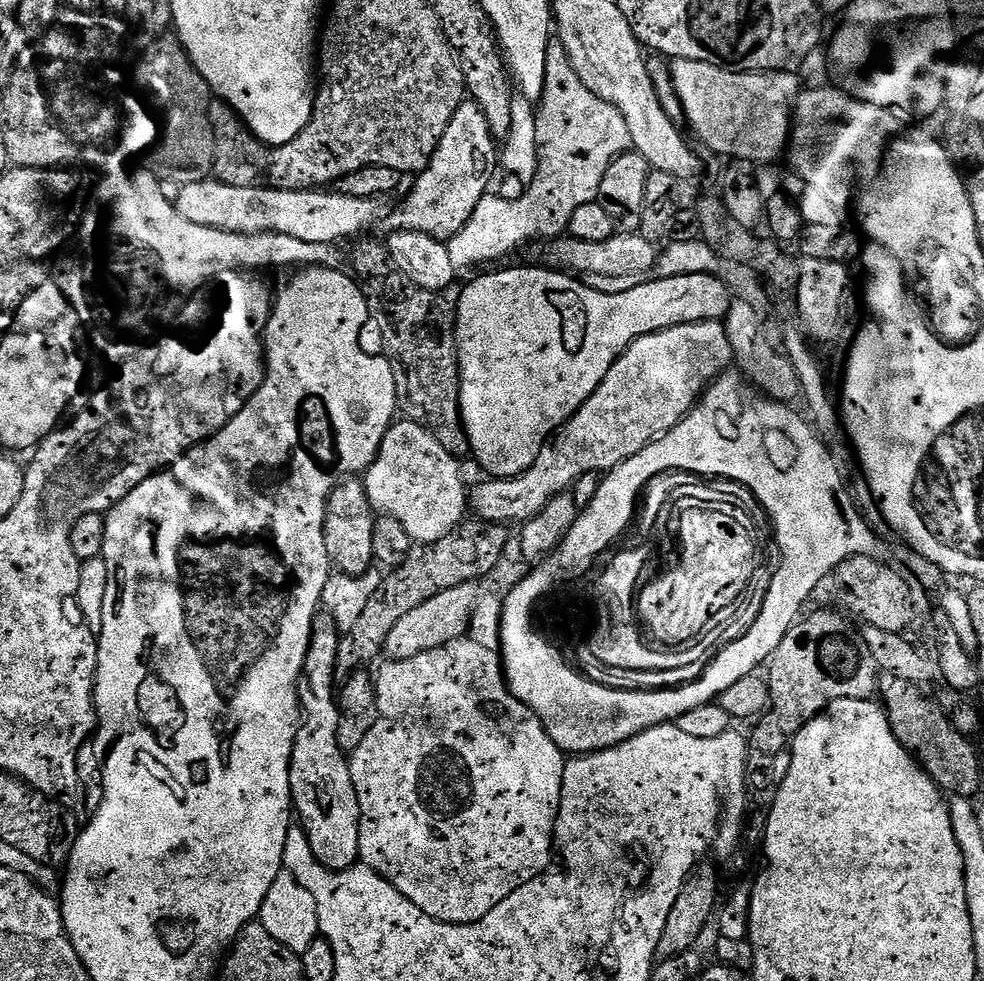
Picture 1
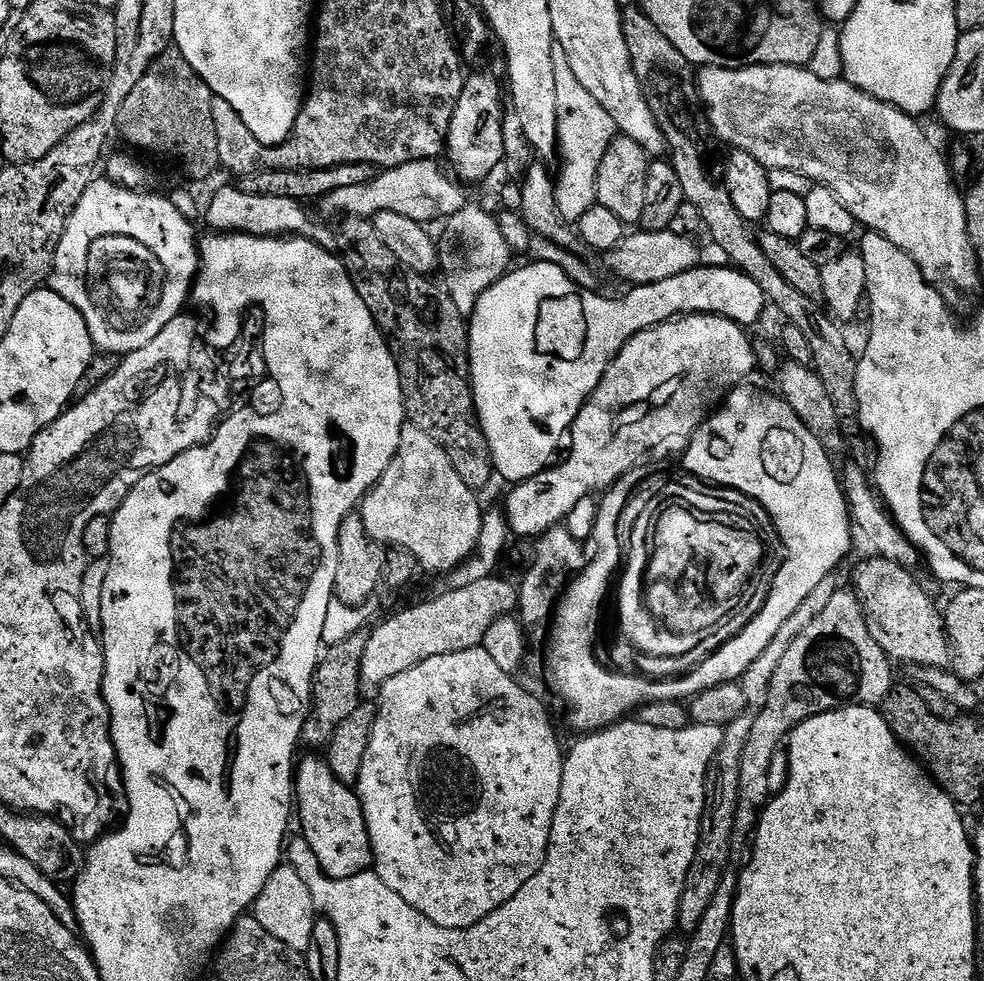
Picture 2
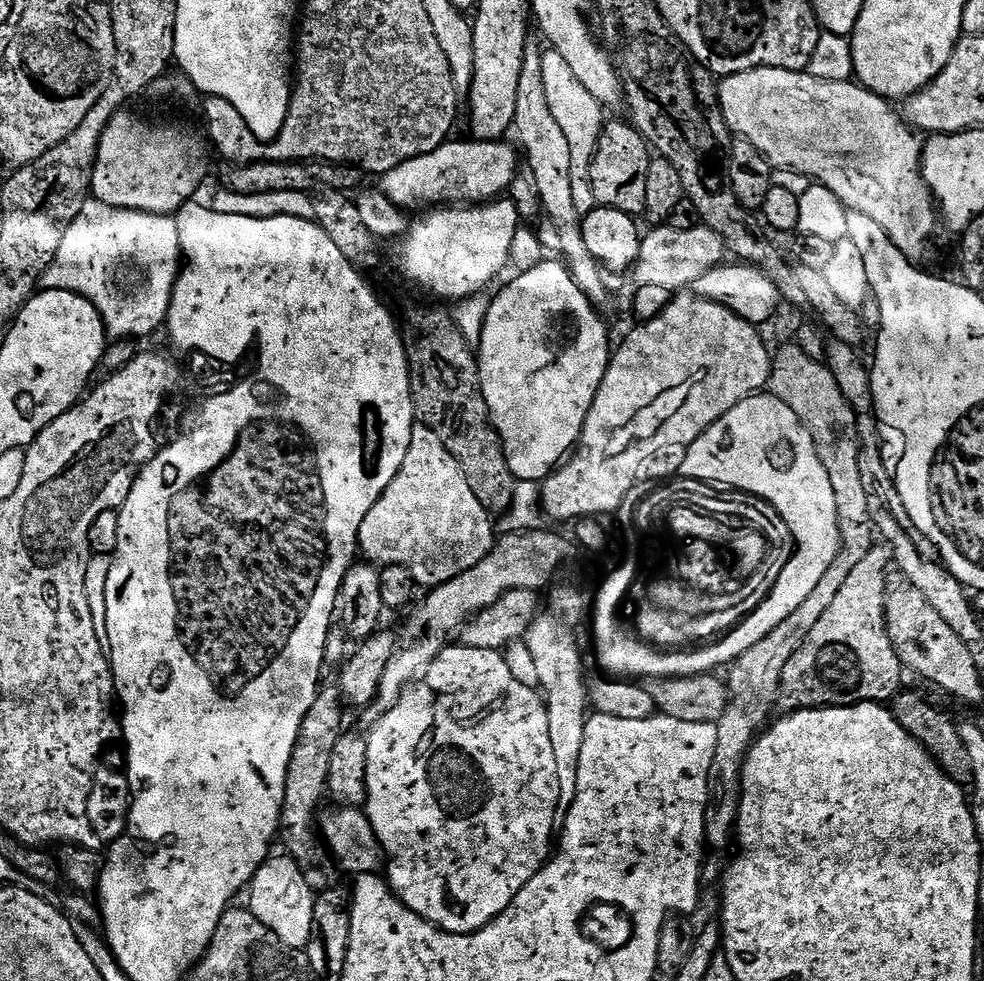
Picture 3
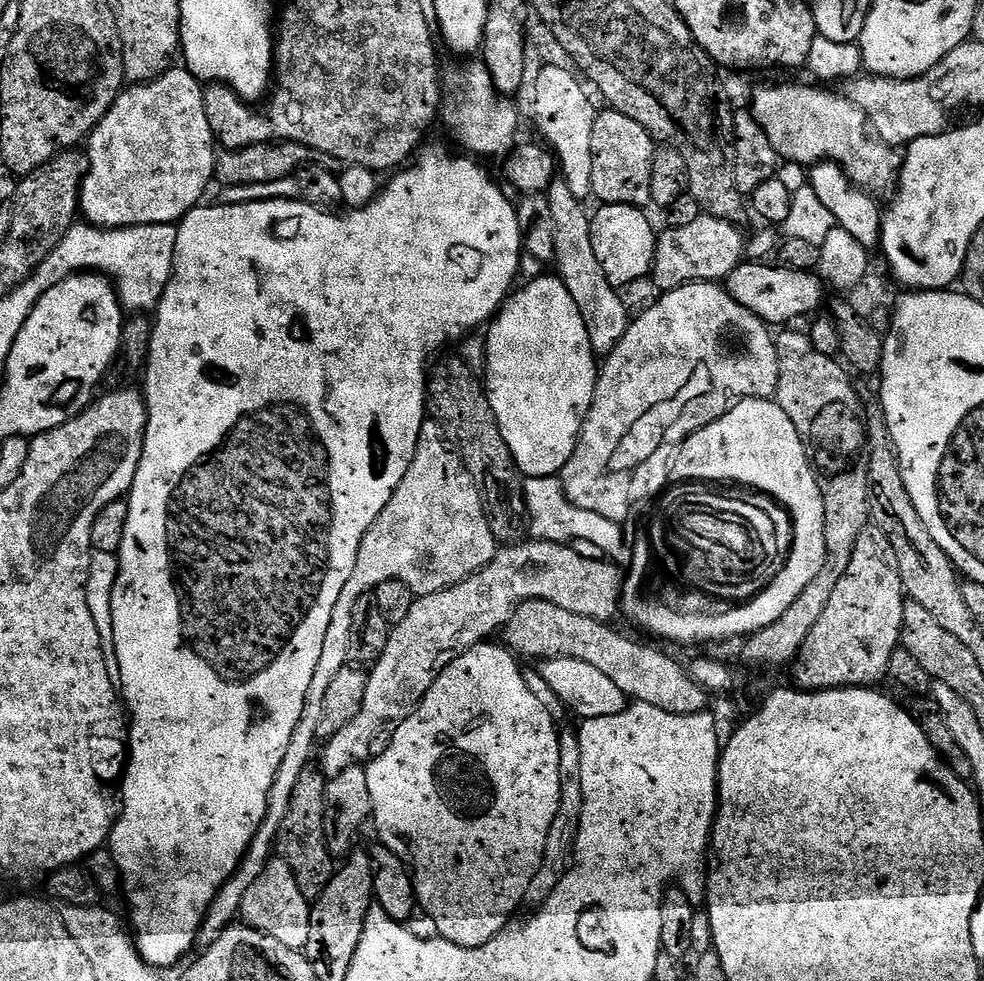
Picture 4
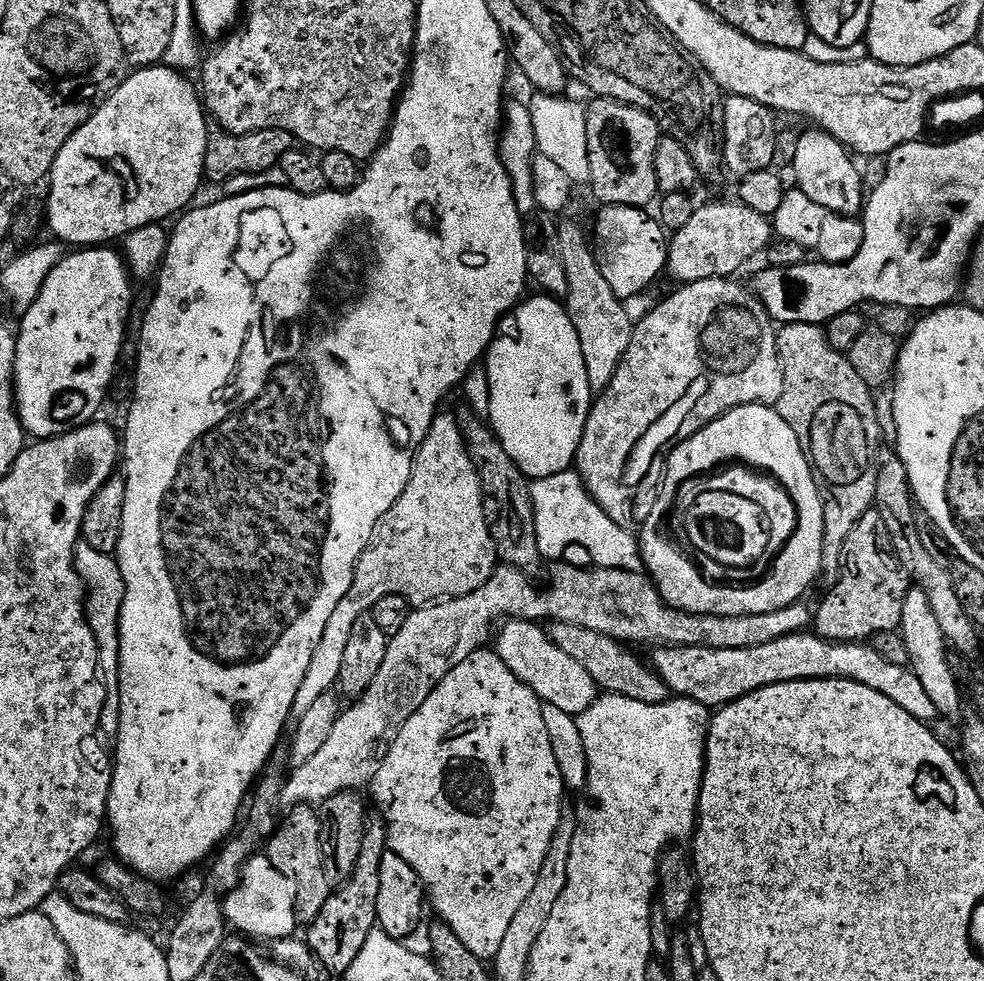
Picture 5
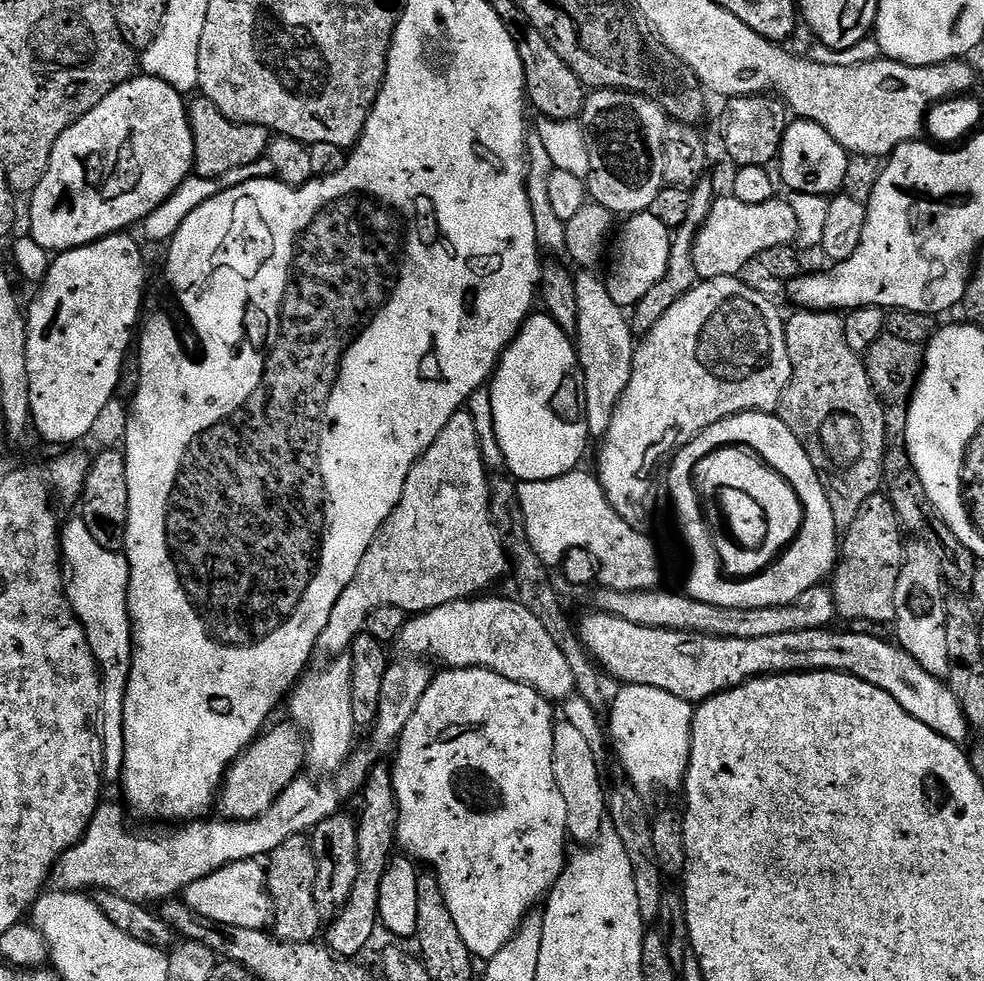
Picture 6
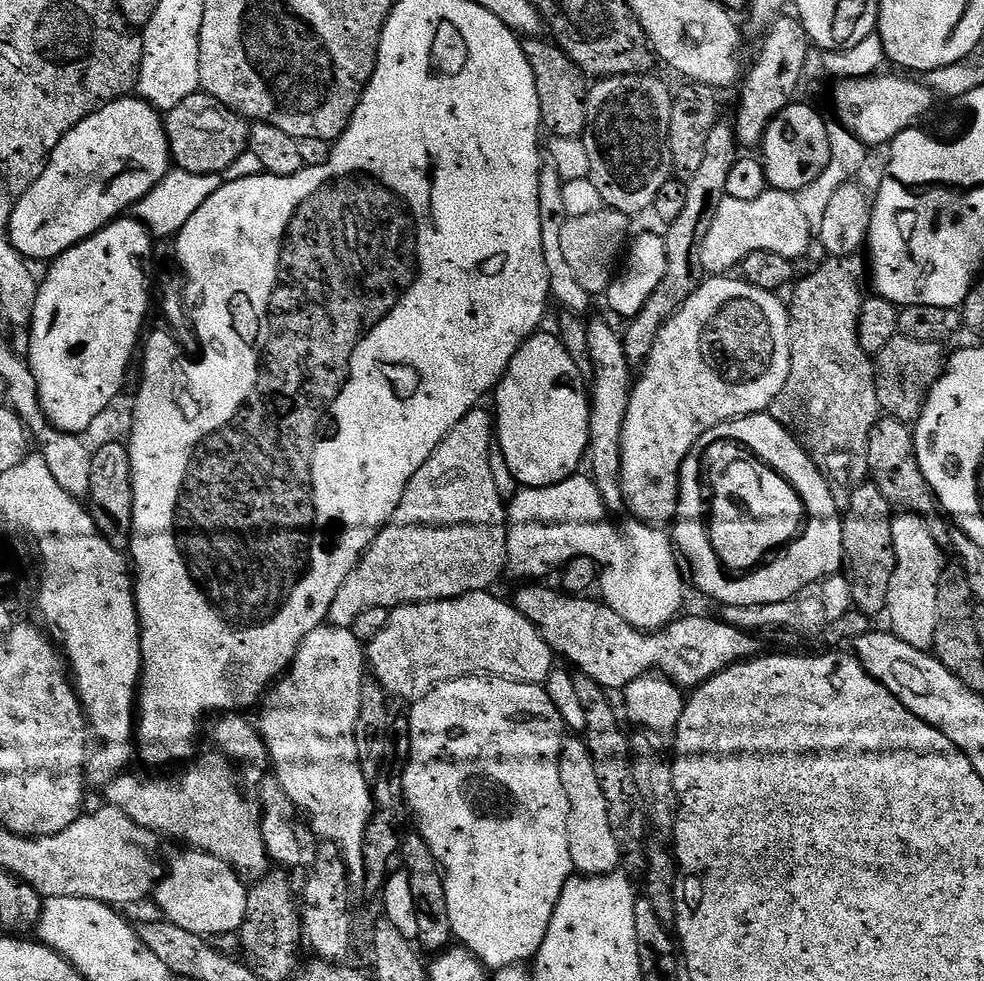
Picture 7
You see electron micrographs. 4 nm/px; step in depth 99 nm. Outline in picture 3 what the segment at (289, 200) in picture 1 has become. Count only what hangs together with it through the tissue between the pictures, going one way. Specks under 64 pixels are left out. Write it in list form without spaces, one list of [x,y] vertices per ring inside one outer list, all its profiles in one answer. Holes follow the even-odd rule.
[[[457,138],[449,139],[442,146],[438,146],[438,150],[434,150],[430,154],[422,154],[418,158],[410,158],[406,162],[402,162],[398,166],[394,166],[394,170],[383,173],[379,177],[379,191],[384,192],[386,198],[390,198],[390,202],[394,202],[398,207],[405,210],[416,208],[419,204],[428,204],[424,206],[476,206],[481,202],[492,202],[499,197],[503,197],[508,191],[510,182],[514,182],[514,174],[518,167],[518,152],[508,145],[508,142],[498,140],[472,140],[463,144]]]

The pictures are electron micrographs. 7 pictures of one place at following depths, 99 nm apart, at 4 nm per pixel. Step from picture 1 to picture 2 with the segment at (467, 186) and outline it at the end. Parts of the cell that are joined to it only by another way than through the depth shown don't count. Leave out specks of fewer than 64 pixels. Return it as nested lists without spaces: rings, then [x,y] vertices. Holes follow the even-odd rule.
[[[476,72],[467,77],[462,86],[462,98],[454,106],[454,118],[450,118],[450,130],[446,141],[447,163],[461,181],[484,180],[495,168],[501,167],[504,158],[502,126],[505,109],[500,108],[502,84],[488,72]]]

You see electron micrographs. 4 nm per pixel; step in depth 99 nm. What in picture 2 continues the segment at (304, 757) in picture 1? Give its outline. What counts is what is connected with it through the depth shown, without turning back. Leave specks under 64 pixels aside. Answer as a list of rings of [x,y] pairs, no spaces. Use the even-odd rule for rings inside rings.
[[[308,754],[304,761],[299,761],[294,772],[294,800],[298,805],[298,820],[304,841],[314,850],[314,858],[318,858],[318,866],[330,878],[354,878],[354,874],[362,874],[373,867],[370,834],[366,830],[366,818],[360,805],[360,798],[349,785],[334,778],[334,770],[330,770],[327,759],[316,754]]]

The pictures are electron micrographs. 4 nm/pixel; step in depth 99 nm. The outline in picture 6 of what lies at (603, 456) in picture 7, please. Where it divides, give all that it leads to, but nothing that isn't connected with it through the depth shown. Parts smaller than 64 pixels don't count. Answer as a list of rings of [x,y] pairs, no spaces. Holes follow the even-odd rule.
[[[580,270],[574,276],[578,300],[574,343],[576,355],[580,358],[582,399],[588,434],[592,438],[603,438],[606,430],[610,428],[610,418],[614,418],[614,410],[630,380],[634,337],[629,317],[615,304],[613,298],[610,298],[605,281],[600,276],[596,277],[596,274],[592,270]]]

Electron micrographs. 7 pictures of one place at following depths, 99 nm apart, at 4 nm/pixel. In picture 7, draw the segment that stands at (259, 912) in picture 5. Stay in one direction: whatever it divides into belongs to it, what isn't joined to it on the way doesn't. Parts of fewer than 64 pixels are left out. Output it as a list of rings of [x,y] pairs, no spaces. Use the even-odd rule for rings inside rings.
[[[184,850],[181,856],[176,856],[173,858],[169,864],[166,864],[166,871],[161,875],[160,883],[156,885],[156,891],[154,893],[154,901],[160,907],[159,915],[165,920],[169,920],[174,926],[182,926],[182,930],[190,930],[190,934],[198,934],[199,936],[205,938],[216,938],[212,936],[224,936],[227,932],[232,932],[232,934],[239,933],[242,922],[246,918],[246,906],[248,905],[248,889],[249,885],[246,883],[243,876],[240,873],[235,872],[233,868],[230,867],[226,862],[222,862],[222,858],[214,858],[208,855],[207,852],[202,852],[199,850]]]

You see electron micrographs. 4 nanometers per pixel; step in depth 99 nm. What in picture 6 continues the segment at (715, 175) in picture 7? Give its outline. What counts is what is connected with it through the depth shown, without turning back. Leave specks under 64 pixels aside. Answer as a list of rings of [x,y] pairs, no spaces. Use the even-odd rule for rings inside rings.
[[[708,178],[701,179],[700,183],[691,189],[691,193],[690,210],[686,210],[686,218],[682,222],[682,226],[675,228],[674,235],[671,237],[672,249],[670,250],[669,265],[666,266],[665,274],[658,282],[654,283],[654,286],[631,309],[630,323],[633,337],[644,337],[647,332],[658,324],[658,318],[662,318],[662,314],[666,314],[666,310],[670,310],[670,306],[674,306],[674,302],[678,302],[678,298],[682,298],[698,283],[694,262],[692,261],[692,250],[696,235],[699,234],[700,228],[706,222],[706,218],[712,209],[714,193],[712,193],[712,184],[708,181]]]

